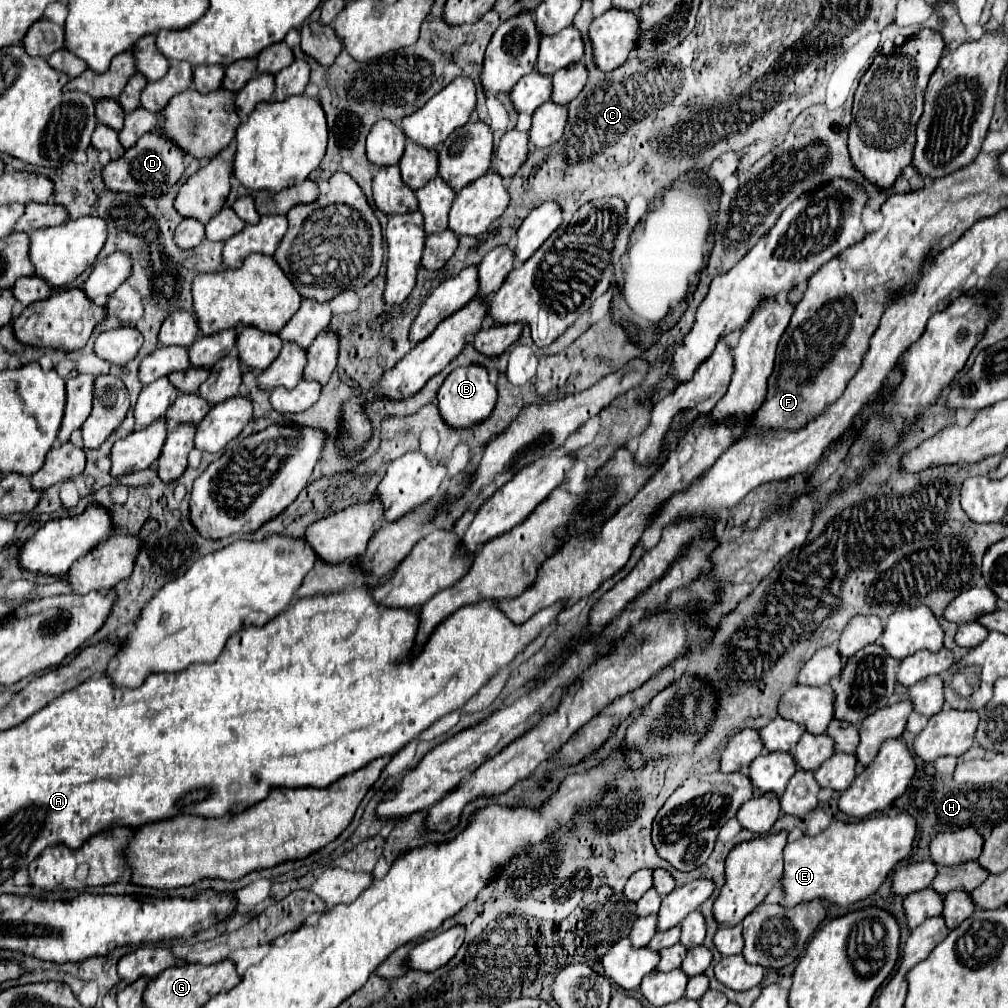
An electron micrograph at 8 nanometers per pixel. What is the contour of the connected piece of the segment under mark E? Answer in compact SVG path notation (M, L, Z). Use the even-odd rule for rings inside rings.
M908 813L894 817L868 817L858 823L832 821L832 825L816 837L800 837L784 847L784 899L780 905L796 907L812 899L828 899L840 907L870 897L888 877L898 861L910 851L916 837L916 821Z

